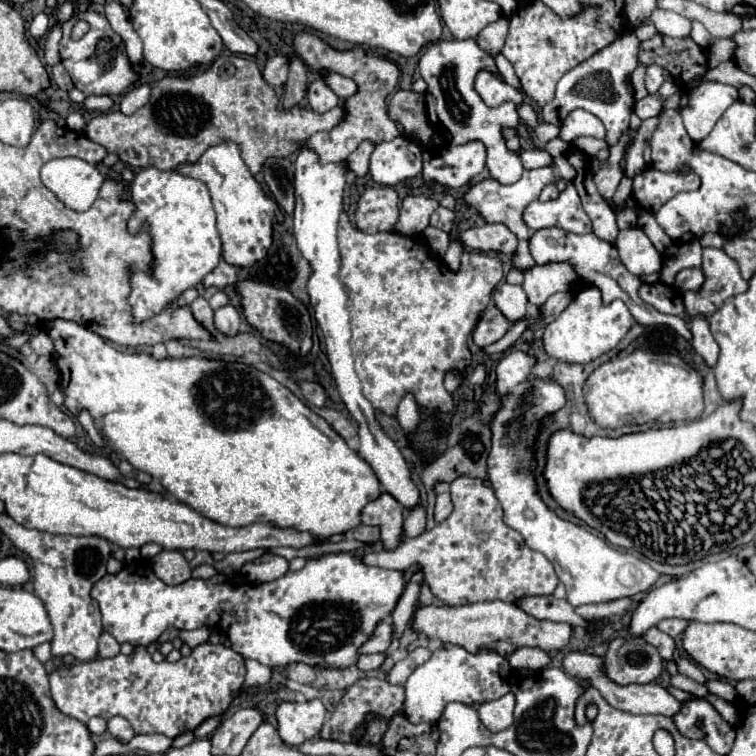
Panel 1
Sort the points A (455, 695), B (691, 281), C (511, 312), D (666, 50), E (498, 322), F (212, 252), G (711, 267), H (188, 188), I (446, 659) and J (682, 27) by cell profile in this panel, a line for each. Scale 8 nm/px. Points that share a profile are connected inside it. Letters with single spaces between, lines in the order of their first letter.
A I
B
C
D
E
F H
G
J

